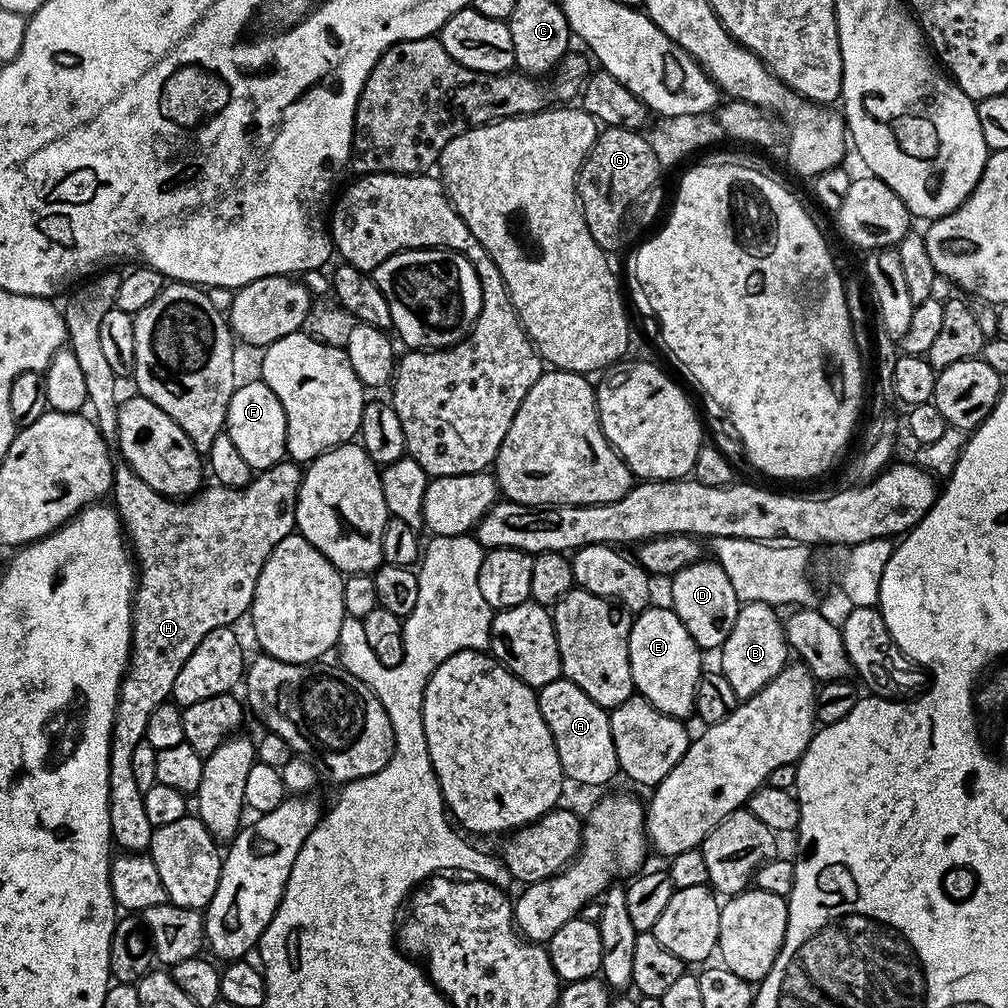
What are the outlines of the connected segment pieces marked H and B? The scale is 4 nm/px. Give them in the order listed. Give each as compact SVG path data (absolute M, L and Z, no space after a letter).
M285 458L279 464L257 471L244 488L204 486L195 498L180 499L163 496L146 486L146 482L134 474L129 464L120 462L112 469L110 500L120 518L122 531L138 569L136 590L132 597L132 655L128 658L128 670L120 684L112 723L108 778L112 842L125 853L144 854L152 847L154 829L146 814L144 792L138 790L131 764L134 749L138 742L144 740L146 722L150 722L150 714L154 714L154 710L158 710L158 706L171 697L174 678L178 678L178 670L186 666L186 658L194 654L198 642L202 642L210 630L235 625L235 620L251 609L254 586L258 586L258 574L262 574L266 558L270 558L274 546L278 546L282 538L293 535L301 479L301 465Z
M761 601L741 603L738 618L734 618L734 630L730 630L726 642L718 649L718 671L724 675L726 682L730 682L737 701L743 702L758 694L758 690L765 688L790 663L784 620L778 613L773 605Z

